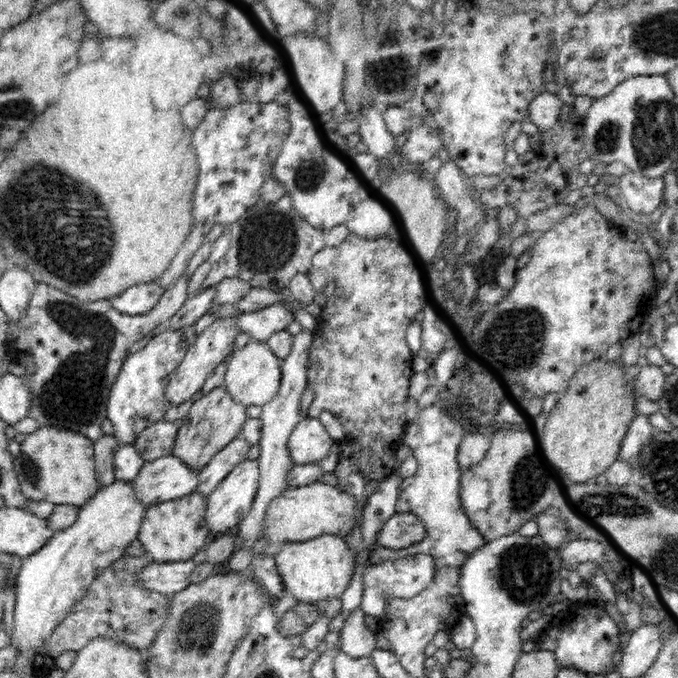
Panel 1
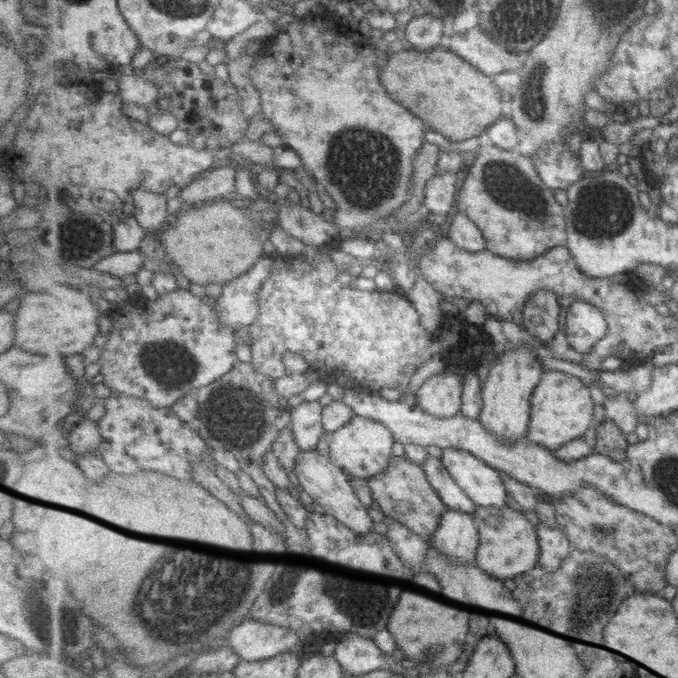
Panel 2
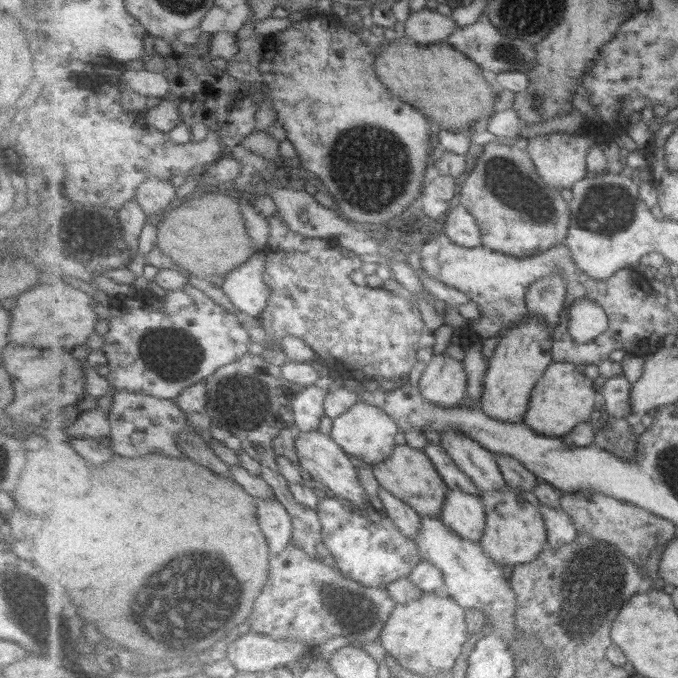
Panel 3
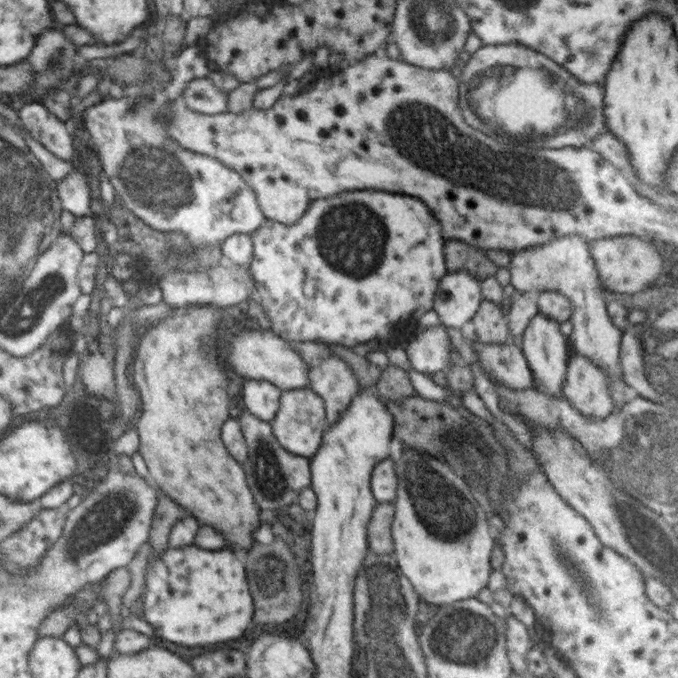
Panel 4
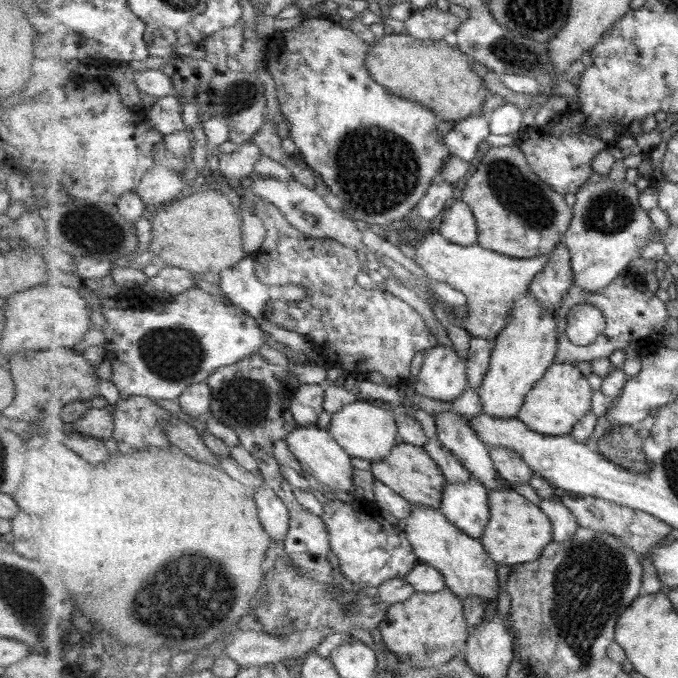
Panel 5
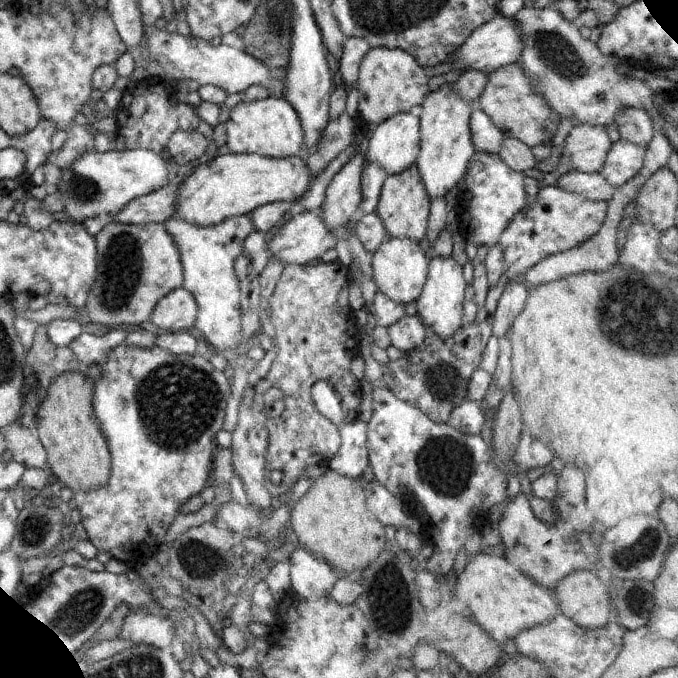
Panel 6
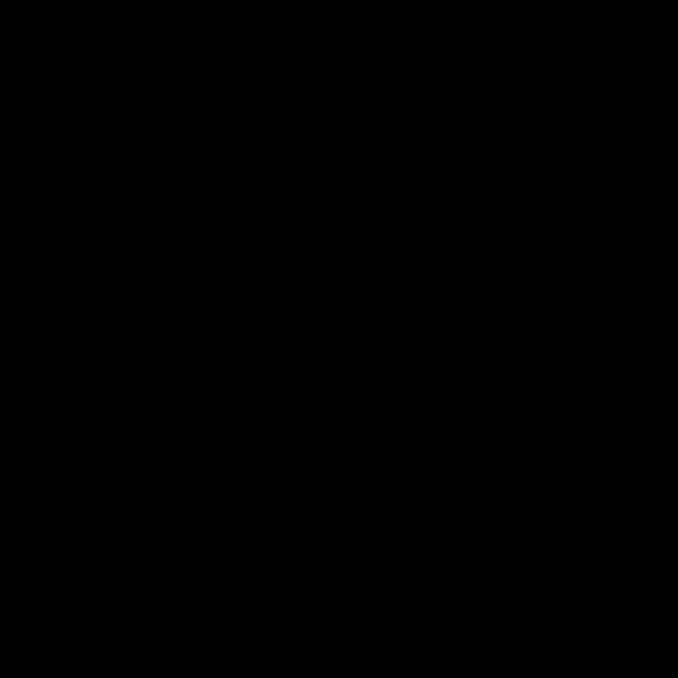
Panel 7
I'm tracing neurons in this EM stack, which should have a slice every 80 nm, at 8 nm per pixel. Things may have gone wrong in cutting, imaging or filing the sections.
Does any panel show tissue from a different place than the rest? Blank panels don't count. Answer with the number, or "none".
4

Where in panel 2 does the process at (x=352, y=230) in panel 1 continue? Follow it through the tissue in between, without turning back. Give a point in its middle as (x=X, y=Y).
(x=238, y=306)

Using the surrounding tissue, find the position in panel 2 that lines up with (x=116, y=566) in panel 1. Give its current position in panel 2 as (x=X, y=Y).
(x=530, y=608)

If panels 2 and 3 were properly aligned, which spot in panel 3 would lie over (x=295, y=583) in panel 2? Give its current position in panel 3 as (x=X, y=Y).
(x=289, y=602)

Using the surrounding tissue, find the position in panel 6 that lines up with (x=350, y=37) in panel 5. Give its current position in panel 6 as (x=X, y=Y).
(x=86, y=505)

